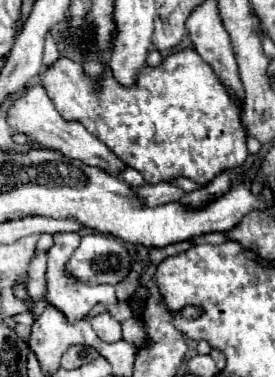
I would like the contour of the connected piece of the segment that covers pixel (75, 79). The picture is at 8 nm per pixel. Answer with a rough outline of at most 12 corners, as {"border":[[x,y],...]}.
{"border":[[196,50],[122,86],[40,74],[148,184],[208,184],[248,156],[240,102]]}

